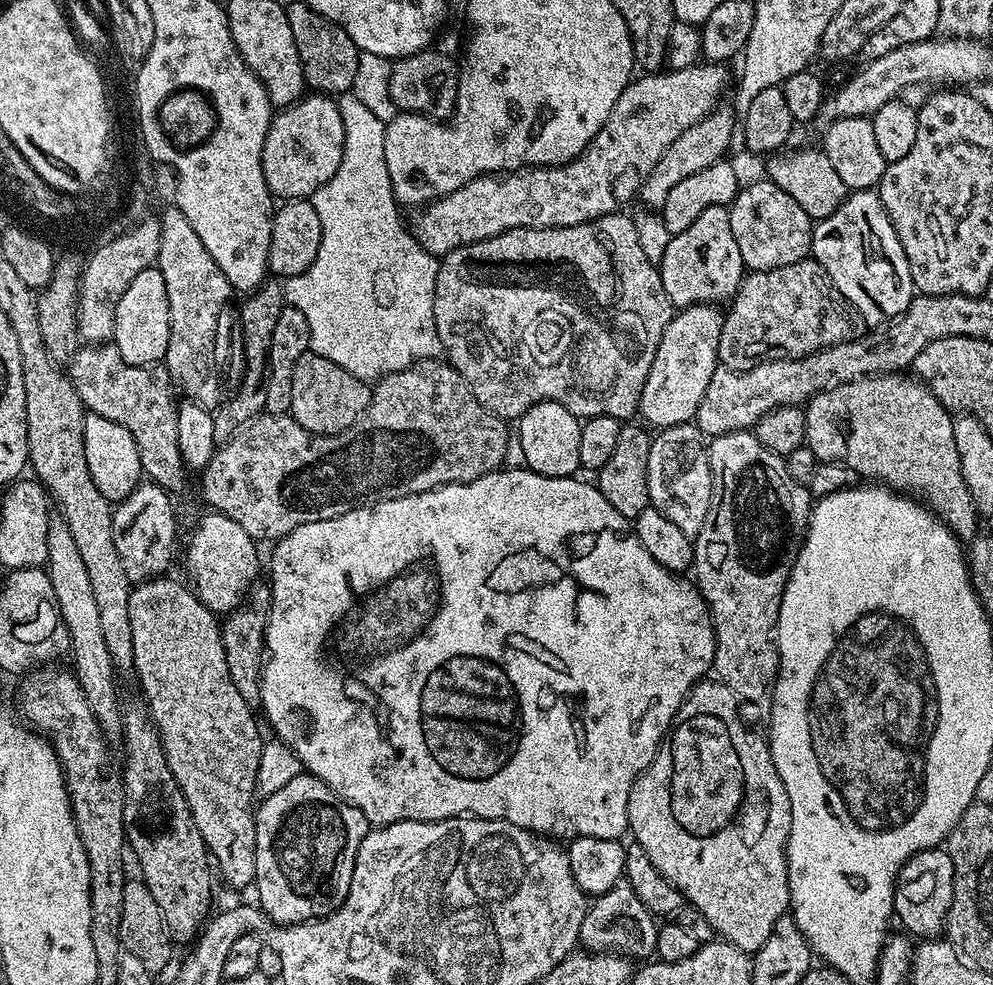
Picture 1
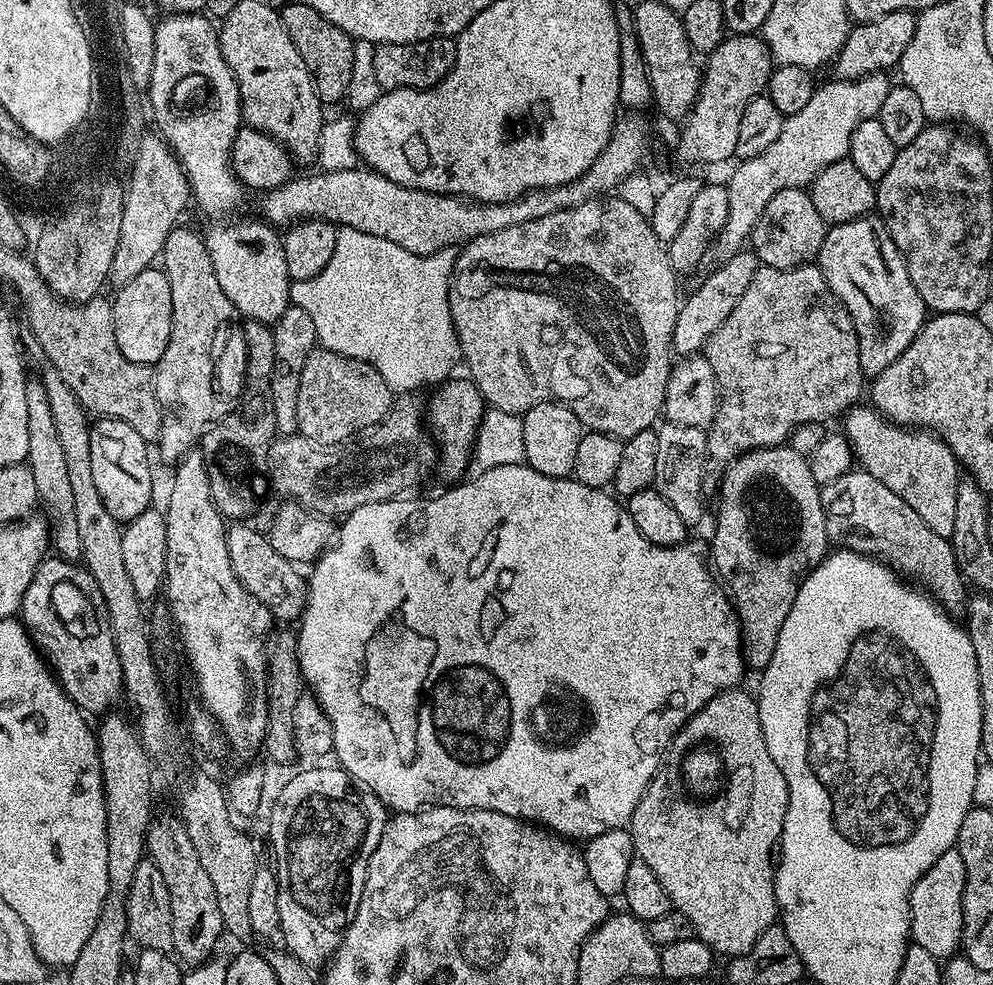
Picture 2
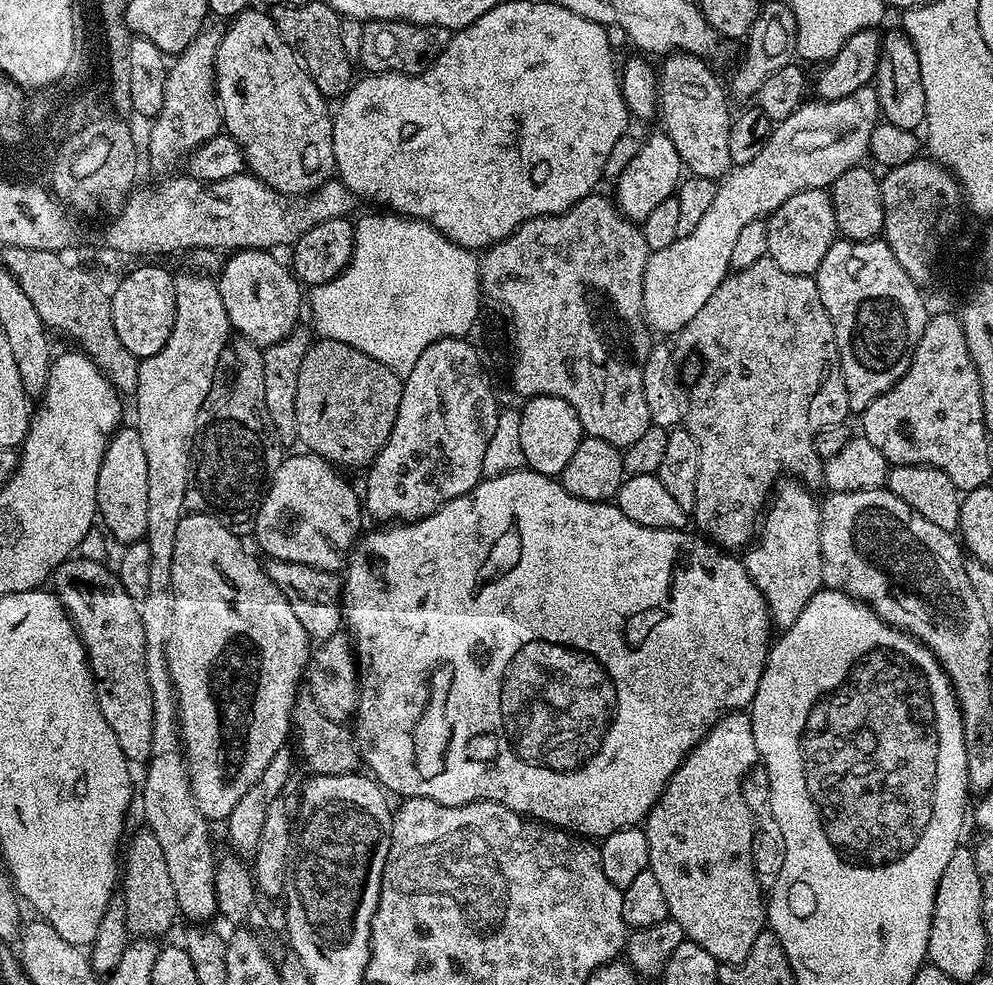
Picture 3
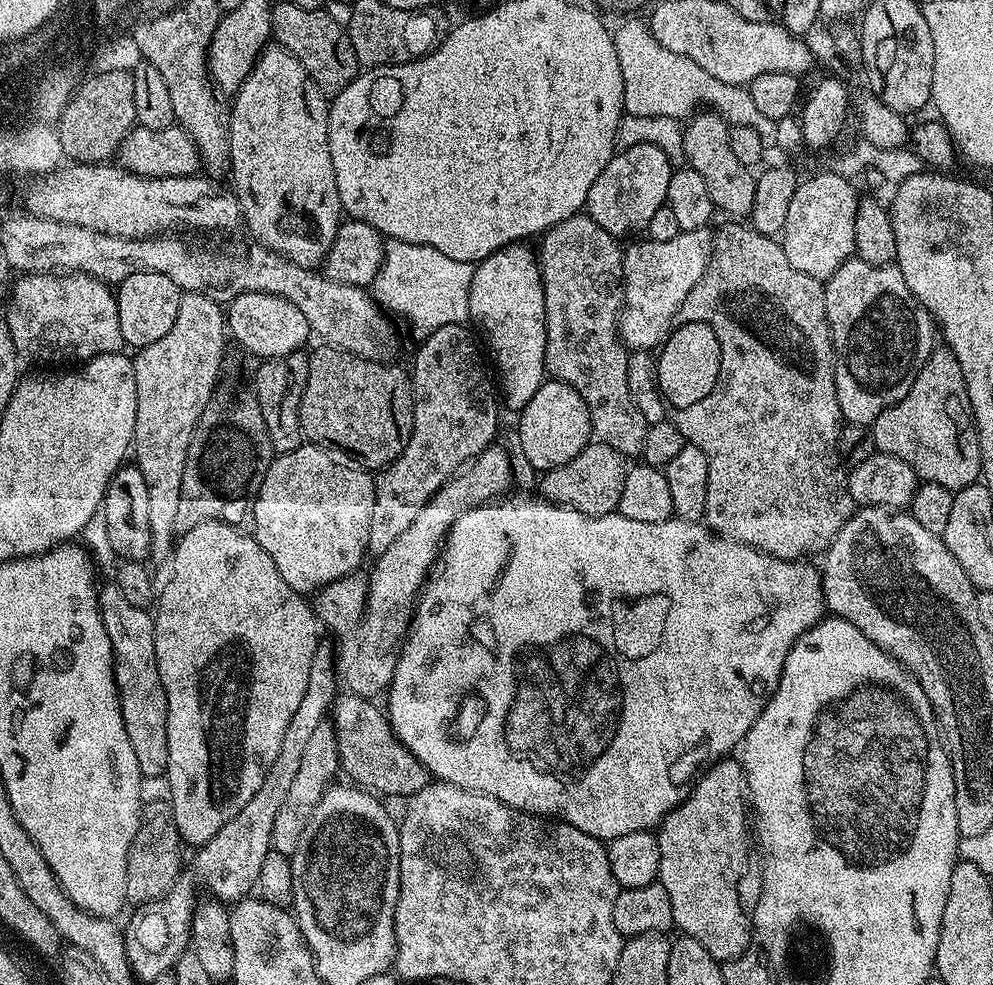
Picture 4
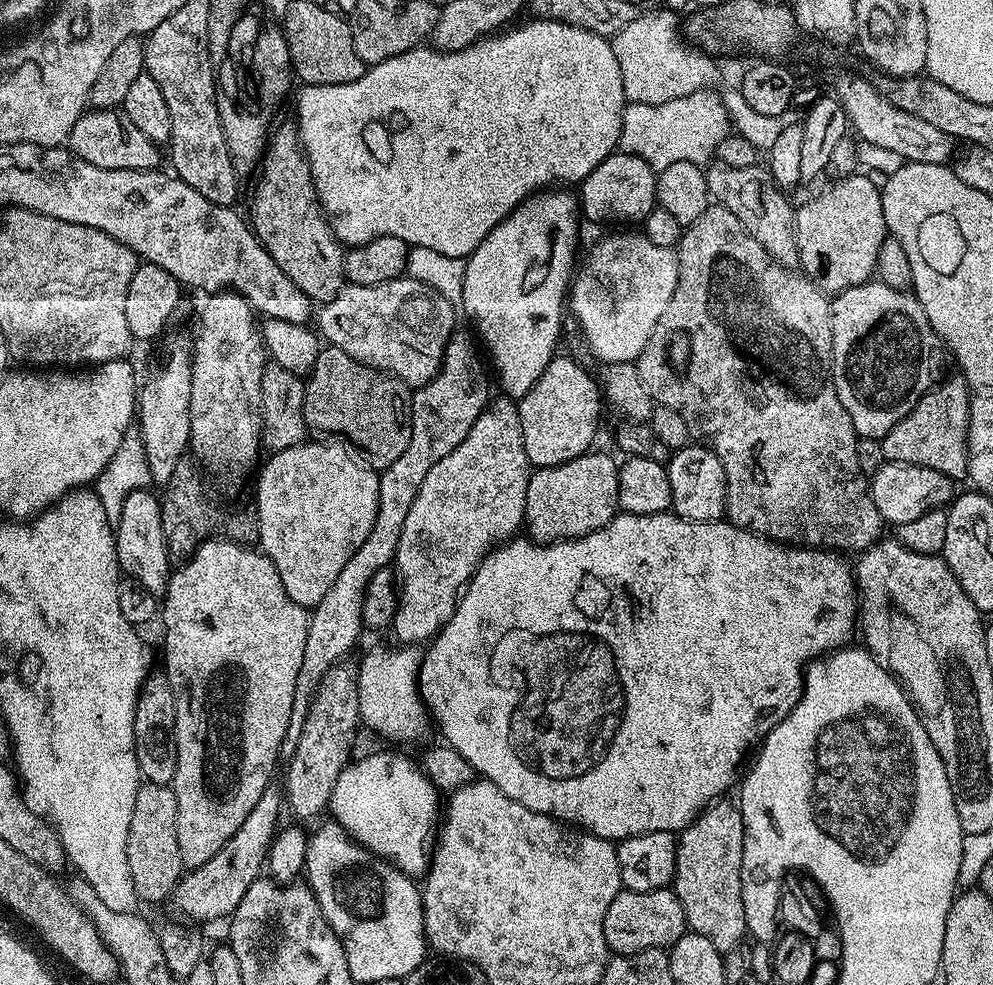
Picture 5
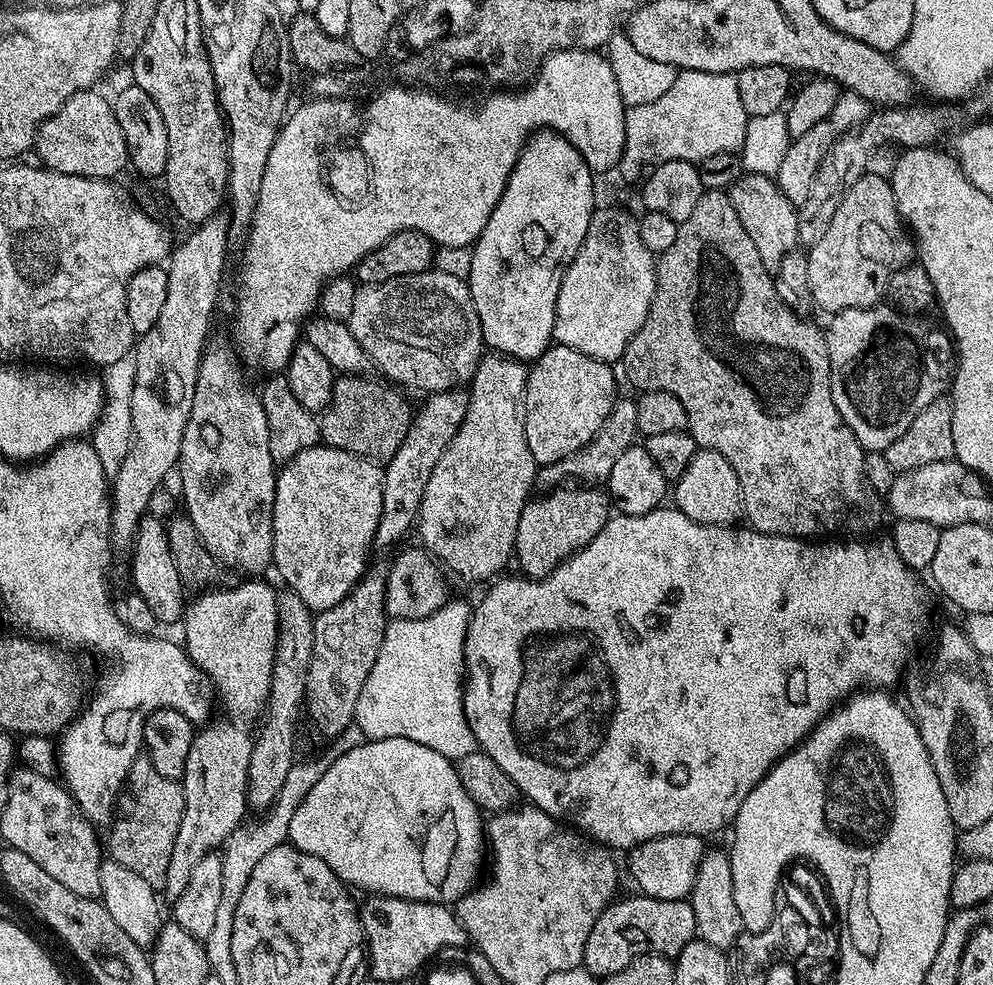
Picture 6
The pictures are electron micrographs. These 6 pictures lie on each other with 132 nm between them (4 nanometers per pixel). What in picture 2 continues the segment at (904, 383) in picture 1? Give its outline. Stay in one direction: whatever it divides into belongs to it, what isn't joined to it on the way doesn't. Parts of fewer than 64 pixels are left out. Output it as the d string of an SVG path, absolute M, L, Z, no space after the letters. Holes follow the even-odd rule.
M853 406L843 417L843 435L852 447L855 463L898 494L935 534L951 538L962 479L956 455L934 432L893 424L871 406Z

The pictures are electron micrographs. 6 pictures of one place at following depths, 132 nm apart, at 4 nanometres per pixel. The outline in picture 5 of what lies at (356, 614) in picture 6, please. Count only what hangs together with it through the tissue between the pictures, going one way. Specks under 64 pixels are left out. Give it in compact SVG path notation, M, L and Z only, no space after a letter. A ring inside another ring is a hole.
M344 662L337 664L326 674L326 678L320 680L306 714L306 722L302 722L302 738L298 738L294 754L286 760L288 773L282 783L286 808L300 820L308 820L327 809L338 774L342 774L354 756L352 743L356 740L356 727L359 729L362 721L358 706L357 669L347 668L346 665Z

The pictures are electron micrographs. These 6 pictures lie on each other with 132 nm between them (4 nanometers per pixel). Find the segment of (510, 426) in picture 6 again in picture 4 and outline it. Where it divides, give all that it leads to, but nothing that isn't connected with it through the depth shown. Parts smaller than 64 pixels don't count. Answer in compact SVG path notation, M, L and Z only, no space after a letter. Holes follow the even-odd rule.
M499 446L488 448L482 454L478 454L463 470L456 473L452 479L446 481L430 498L422 510L418 510L418 518L410 522L410 527L402 533L402 538L390 546L383 554L375 557L376 565L368 572L368 601L364 616L358 627L343 637L344 645L338 648L334 656L336 675L339 683L344 684L353 696L376 698L391 684L396 669L396 657L408 635L408 625L412 623L412 614L416 607L416 601L423 589L424 581L433 571L434 565L441 559L444 540L452 528L452 523L466 510L477 508L480 504L487 504L497 498L503 497L513 487L512 468L509 453L503 452Z

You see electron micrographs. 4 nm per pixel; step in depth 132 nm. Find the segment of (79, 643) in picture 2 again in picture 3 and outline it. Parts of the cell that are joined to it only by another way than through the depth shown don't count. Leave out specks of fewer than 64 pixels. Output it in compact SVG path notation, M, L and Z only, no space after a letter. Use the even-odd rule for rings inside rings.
M69 558L52 573L50 588L60 599L61 606L84 644L92 679L96 682L96 701L102 718L110 722L110 730L114 730L114 738L118 738L118 746L122 746L125 758L133 765L144 766L152 759L154 742L154 698L150 698L150 681L146 679L146 633L142 630L137 600L122 590L120 577L107 566L104 562Z

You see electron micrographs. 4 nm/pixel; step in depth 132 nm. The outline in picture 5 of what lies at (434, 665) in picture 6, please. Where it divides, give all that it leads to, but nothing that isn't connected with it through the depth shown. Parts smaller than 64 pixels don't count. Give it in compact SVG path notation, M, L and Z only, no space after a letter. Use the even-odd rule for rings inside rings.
M396 646L393 652L376 648L365 654L356 674L358 706L365 729L373 728L390 740L420 740L427 734L430 716L418 691L421 659L421 649L416 646Z

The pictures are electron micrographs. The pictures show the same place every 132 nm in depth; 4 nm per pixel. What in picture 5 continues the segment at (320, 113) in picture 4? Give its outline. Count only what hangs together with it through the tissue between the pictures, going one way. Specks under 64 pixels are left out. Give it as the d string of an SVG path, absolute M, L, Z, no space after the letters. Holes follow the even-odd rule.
M284 124L279 128L280 125L269 135L268 147L258 165L256 189L252 192L250 227L270 258L278 262L282 274L286 274L286 278L290 278L302 294L314 302L332 300L346 283L345 249L332 233L329 217L320 207L308 159L300 146L297 125Z

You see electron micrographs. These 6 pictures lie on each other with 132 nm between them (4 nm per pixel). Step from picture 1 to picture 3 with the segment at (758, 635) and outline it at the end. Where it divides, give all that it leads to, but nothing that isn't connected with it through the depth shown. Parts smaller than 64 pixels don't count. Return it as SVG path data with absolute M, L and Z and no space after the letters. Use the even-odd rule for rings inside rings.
M795 478L781 479L771 497L770 507L763 513L754 543L742 556L750 578L768 604L771 623L780 624L781 629L794 623L814 594L824 588L819 545L821 505L807 491L811 492Z

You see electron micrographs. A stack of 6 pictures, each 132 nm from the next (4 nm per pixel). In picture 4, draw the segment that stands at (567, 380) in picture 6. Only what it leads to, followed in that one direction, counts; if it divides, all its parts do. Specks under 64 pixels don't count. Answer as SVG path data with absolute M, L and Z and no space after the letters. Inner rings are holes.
M555 378L545 379L538 394L534 394L534 398L530 398L523 412L519 413L518 420L518 447L529 459L530 465L540 474L570 462L593 439L590 410L586 402L582 402L582 394L578 394L574 386Z

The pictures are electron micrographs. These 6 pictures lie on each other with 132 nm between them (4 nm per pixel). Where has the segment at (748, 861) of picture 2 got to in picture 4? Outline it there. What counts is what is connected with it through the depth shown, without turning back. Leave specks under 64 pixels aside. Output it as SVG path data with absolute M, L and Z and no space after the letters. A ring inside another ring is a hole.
M725 758L716 761L711 765L691 785L688 797L682 801L679 806L670 813L669 816L664 817L658 825L658 831L655 833L656 841L658 842L658 854L660 855L660 875L658 883L666 890L666 894L670 894L670 910L672 911L672 923L683 935L694 938L694 942L702 942L702 946L706 946L706 950L710 950L710 954L718 961L733 960L738 958L742 953L749 948L753 943L754 933L752 931L752 922L749 913L744 912L744 908L740 905L740 879L744 876L744 867L748 864L748 816L750 820L750 812L746 807L746 785L743 781L744 769L736 758Z

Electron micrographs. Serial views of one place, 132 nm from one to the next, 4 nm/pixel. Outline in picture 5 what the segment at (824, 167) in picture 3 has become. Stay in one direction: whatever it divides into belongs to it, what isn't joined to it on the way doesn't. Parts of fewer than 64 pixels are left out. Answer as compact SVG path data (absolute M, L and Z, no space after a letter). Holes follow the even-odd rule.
M639 231L616 232L613 236L604 236L592 248L584 269L579 269L570 286L570 312L576 315L576 324L588 343L588 348L604 360L605 365L614 362L634 362L642 354L662 310L670 306L674 290L678 286L678 258L675 251L662 246L654 246L650 238Z

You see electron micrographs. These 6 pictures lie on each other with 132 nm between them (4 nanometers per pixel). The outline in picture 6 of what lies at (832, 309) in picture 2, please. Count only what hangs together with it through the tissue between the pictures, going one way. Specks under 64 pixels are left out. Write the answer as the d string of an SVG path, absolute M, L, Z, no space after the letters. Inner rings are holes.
M706 190L702 194L702 198L698 198L698 206L694 206L694 210L690 213L690 218L679 221L680 229L678 230L678 238L674 238L674 242L670 245L670 250L659 253L656 262L656 289L654 290L654 298L650 306L650 314L646 314L646 322L642 322L642 326L638 330L638 334L634 334L634 338L630 338L630 342L626 346L622 357L622 365L624 364L624 372L628 375L630 383L640 392L665 392L666 394L674 394L678 398L678 402L682 402L682 406L686 406L686 418L688 419L687 429L693 440L696 441L700 448L709 448L718 454L722 454L722 458L726 458L726 462L730 462L730 466L734 466L734 474L738 474L738 486L740 487L740 499L742 501L742 516L745 521L755 531L765 532L771 536L794 536L797 538L864 538L872 532L880 524L880 519L886 516L885 501L876 493L874 486L870 486L870 482L866 482L866 474L864 473L864 448L858 442L858 438L850 430L850 426L844 424L844 419L838 414L838 406L834 406L834 398L832 397L832 375L830 374L830 354L828 353L828 338L823 327L820 328L816 324L811 324L808 318L805 318L801 313L795 312L790 306L786 306L786 302L782 302L782 298L778 298L778 290L774 290L772 285L772 275L766 270L766 266L762 266L762 258L758 258L758 246L754 246L750 234L746 234L746 226L742 226L742 221L738 219L738 213L734 211L734 206L730 202L727 191L724 190Z

